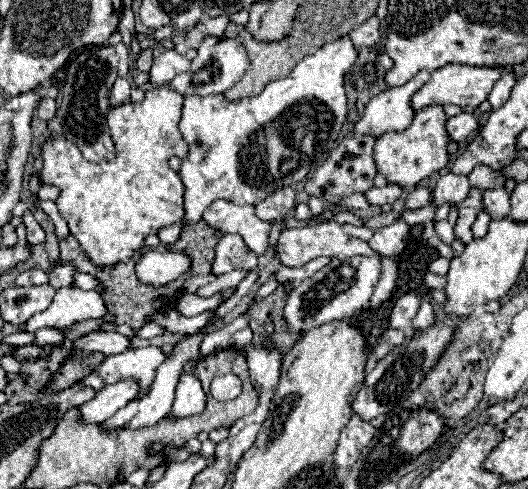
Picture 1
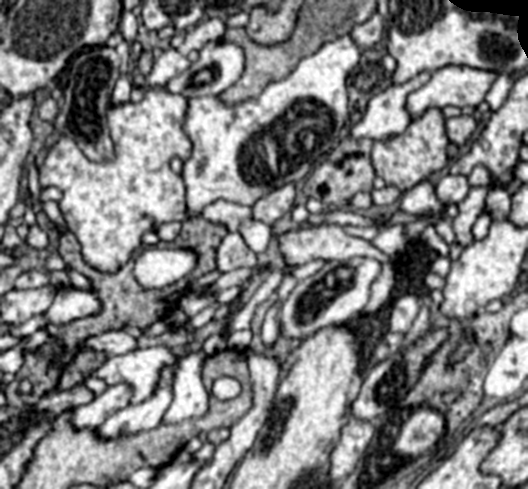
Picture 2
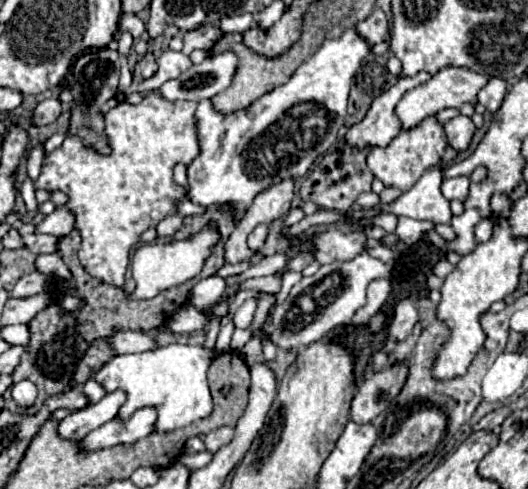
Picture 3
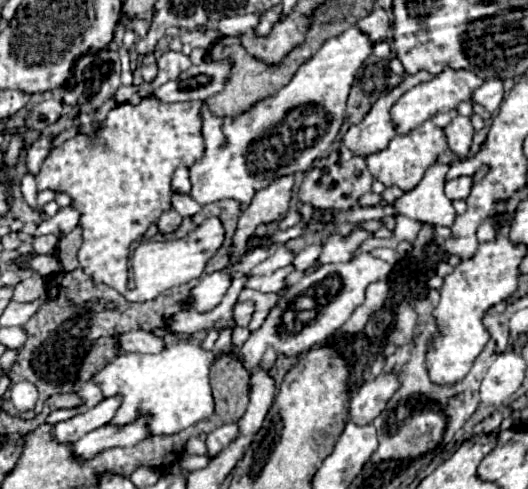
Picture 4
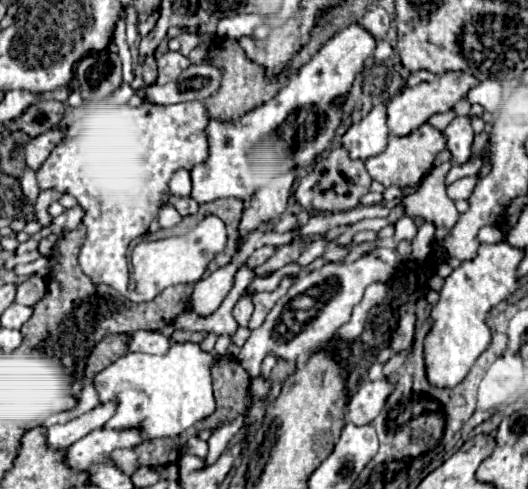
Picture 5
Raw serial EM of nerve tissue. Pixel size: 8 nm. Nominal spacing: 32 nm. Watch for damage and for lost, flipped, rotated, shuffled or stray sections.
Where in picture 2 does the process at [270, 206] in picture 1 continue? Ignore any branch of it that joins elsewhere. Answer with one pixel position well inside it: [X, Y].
[272, 208]

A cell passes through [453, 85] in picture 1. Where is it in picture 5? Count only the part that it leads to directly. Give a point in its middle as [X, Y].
[415, 106]

